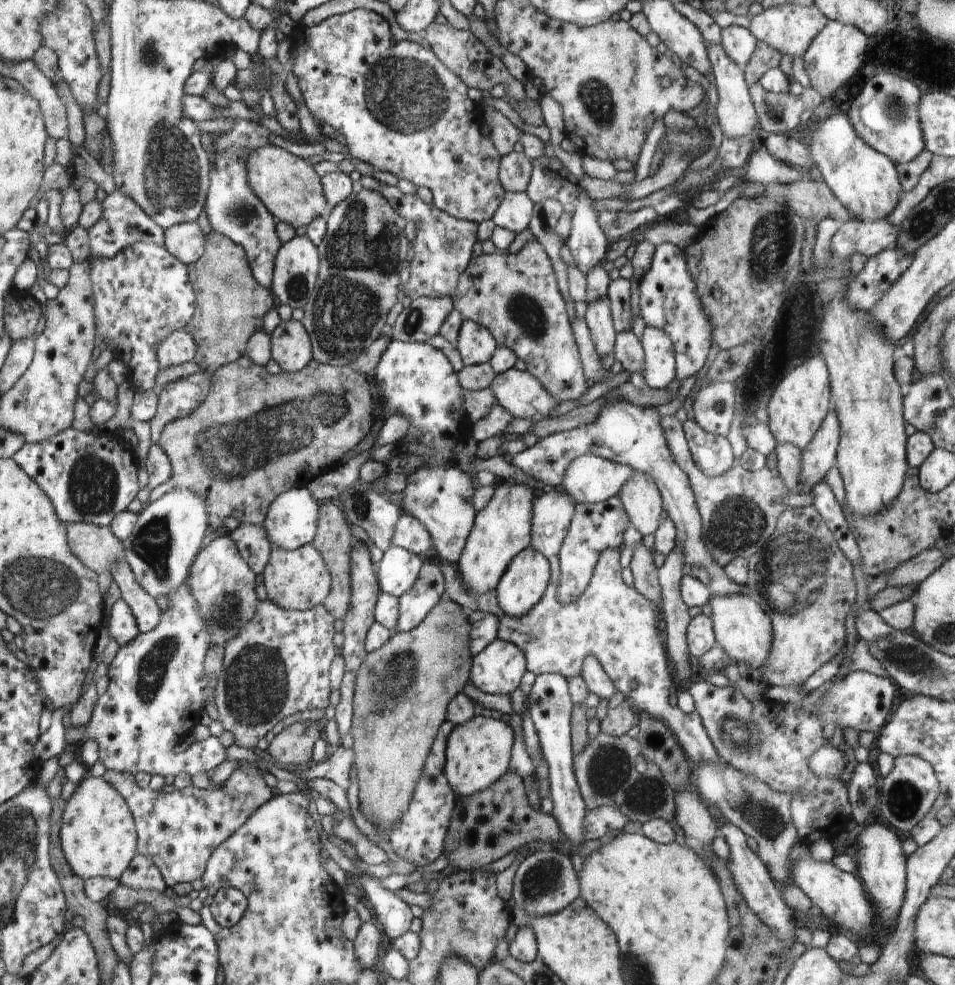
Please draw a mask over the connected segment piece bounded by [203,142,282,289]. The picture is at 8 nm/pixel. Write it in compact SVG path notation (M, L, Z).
M238 142L223 151L216 151L214 161L210 162L209 186L203 210L214 233L226 235L226 238L245 248L252 266L253 277L261 282L263 287L271 289L276 254L282 242L277 234L275 218L249 185L245 165L248 158L247 152L248 149Z

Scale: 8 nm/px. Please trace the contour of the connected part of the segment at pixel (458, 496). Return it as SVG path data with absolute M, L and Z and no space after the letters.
M457 465L454 467L423 467L406 476L406 487L402 492L402 512L422 522L433 537L433 546L442 562L456 565L459 562L466 539L472 530L477 513L472 508L472 476L468 476Z

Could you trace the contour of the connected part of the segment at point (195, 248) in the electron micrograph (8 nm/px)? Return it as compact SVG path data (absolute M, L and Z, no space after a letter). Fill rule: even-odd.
M197 221L180 223L165 230L164 247L188 266L204 254L205 244L204 234Z

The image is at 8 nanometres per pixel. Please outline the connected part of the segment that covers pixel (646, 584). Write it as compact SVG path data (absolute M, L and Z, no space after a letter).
M638 543L630 562L633 574L633 588L650 602L661 602L661 586L657 577L657 566L653 563L653 550Z

